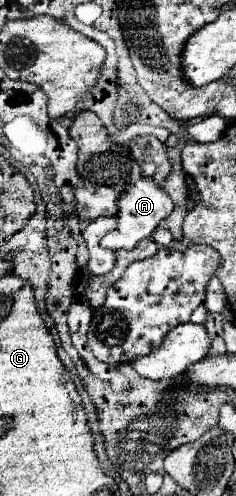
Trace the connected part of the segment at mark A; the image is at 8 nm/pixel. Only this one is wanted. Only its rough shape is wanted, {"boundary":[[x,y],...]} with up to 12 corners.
{"boundary":[[151,178],[131,180],[101,246],[131,250],[171,214]]}

